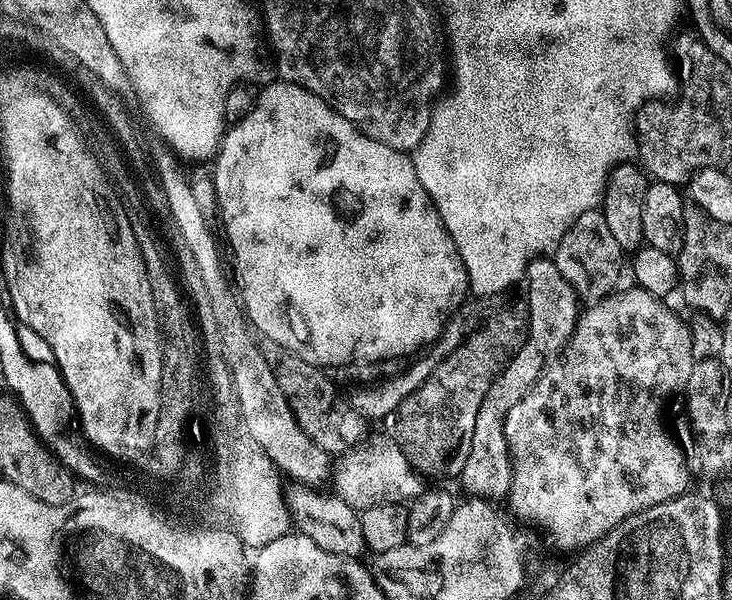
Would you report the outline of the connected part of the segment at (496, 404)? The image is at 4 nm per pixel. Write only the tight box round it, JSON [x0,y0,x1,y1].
[460,258,578,498]

